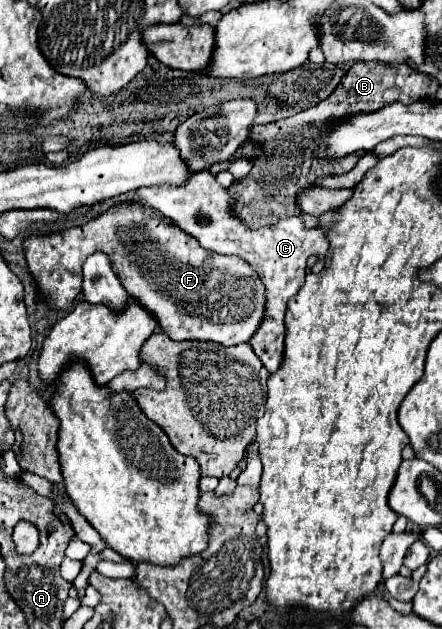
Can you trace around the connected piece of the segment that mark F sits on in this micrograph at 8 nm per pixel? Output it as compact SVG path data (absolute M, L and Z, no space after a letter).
M139 202L115 204L81 226L53 234L31 234L23 240L29 272L41 292L41 298L51 310L67 310L73 304L81 292L81 266L97 250L109 256L111 268L125 286L127 296L137 300L143 308L149 308L149 312L157 316L159 328L171 340L211 340L221 346L235 346L247 342L261 324L265 312L265 288L249 262L239 256L221 256L201 248L193 236L159 216L157 210Z

